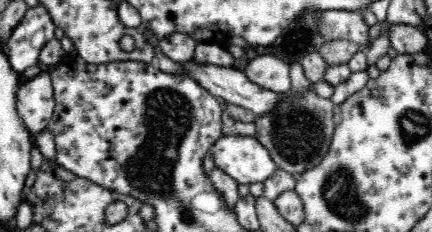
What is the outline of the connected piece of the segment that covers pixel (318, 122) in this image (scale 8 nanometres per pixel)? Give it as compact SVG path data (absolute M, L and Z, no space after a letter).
M313 84L304 91L289 89L278 93L278 104L266 113L255 115L255 136L263 143L279 168L296 176L316 165L327 152L332 141L333 107L330 99L321 98Z

